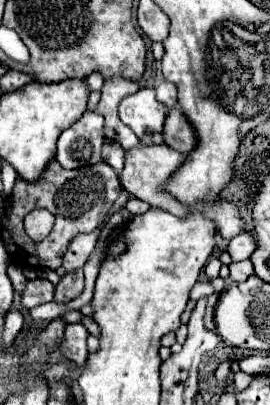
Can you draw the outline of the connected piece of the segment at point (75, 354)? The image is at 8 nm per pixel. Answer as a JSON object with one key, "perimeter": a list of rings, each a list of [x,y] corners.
{"perimeter":[[[76,323],[76,325],[66,325],[64,329],[64,339],[60,343],[60,351],[66,359],[74,361],[76,365],[84,365],[88,359],[88,349],[86,349],[86,337],[88,331],[84,325]]]}

